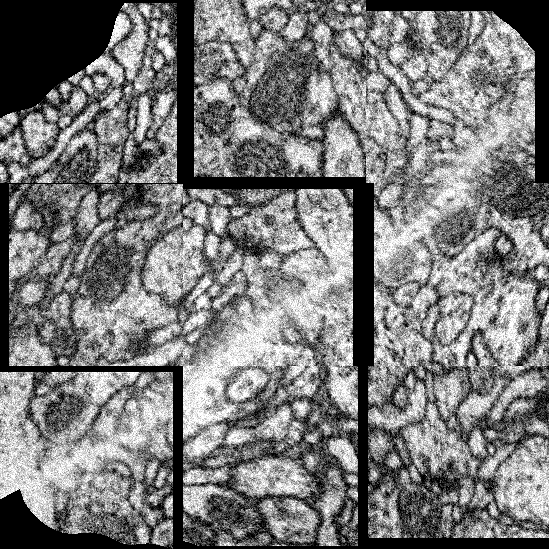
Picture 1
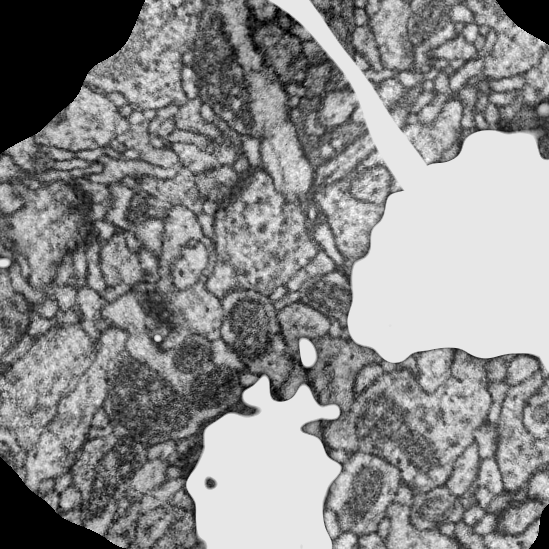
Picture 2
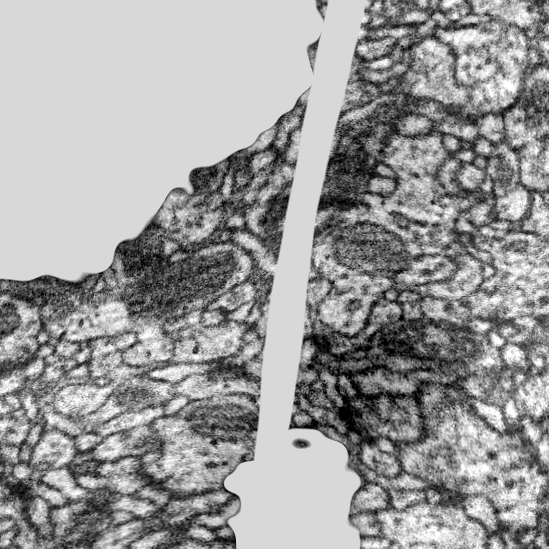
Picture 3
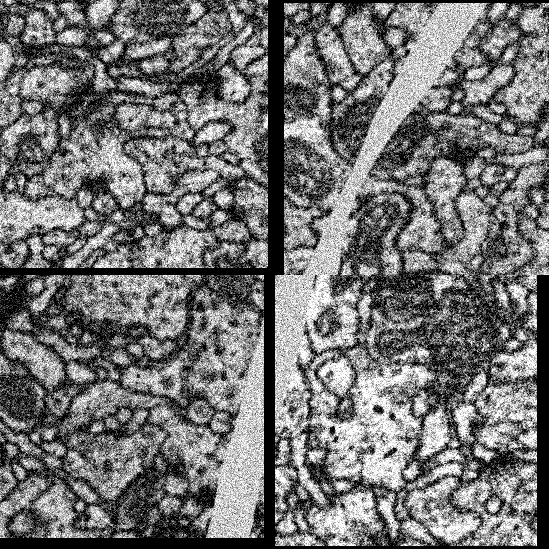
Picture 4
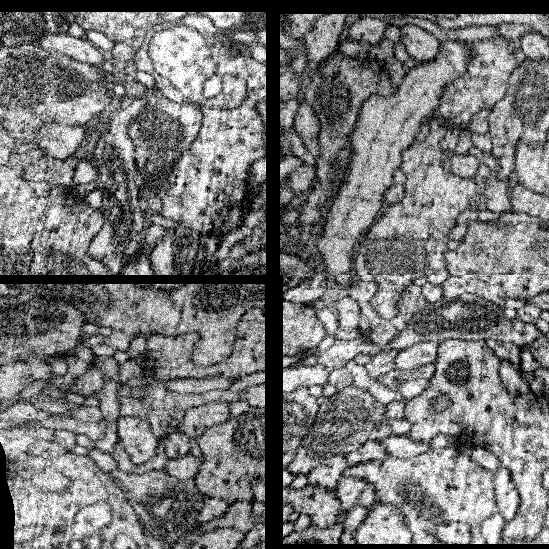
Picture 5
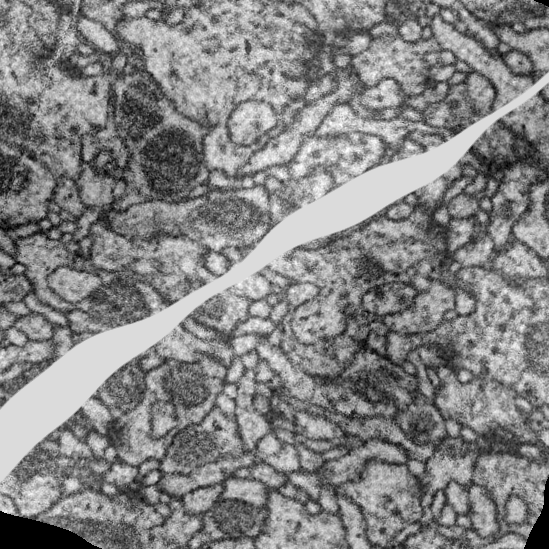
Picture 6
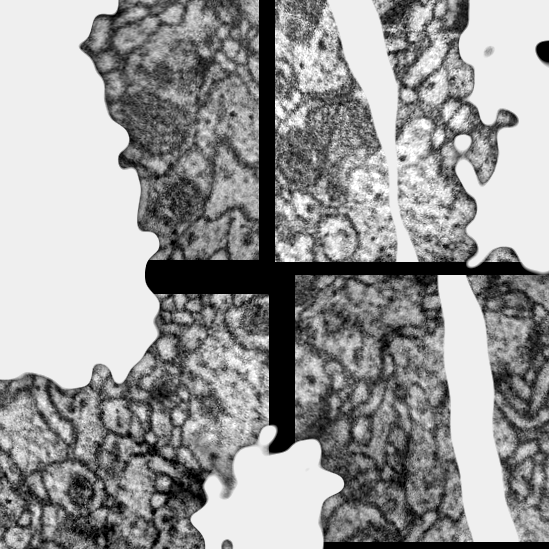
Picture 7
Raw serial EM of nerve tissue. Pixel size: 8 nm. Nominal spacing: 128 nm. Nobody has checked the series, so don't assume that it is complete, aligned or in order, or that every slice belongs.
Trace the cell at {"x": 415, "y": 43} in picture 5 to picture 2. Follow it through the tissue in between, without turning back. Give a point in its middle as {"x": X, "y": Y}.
{"x": 283, "y": 52}

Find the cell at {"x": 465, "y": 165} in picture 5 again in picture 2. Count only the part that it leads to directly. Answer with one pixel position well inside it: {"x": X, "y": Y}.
{"x": 261, "y": 240}

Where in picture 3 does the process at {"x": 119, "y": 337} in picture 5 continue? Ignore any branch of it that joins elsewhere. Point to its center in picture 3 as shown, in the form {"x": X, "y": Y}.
{"x": 70, "y": 351}

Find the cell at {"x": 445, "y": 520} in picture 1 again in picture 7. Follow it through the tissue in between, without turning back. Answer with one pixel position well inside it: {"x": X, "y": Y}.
{"x": 522, "y": 390}

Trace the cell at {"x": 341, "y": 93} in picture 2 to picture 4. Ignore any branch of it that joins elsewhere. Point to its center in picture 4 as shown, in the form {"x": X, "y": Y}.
{"x": 22, "y": 348}

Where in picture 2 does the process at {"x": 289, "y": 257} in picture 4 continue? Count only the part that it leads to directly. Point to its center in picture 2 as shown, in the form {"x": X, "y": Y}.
{"x": 301, "y": 323}

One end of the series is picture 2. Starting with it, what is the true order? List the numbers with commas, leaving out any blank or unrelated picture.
2, 1, 4, 7, 6, 3, 5

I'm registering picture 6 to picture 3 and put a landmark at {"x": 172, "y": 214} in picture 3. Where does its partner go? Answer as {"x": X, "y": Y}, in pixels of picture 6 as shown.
{"x": 213, "y": 140}

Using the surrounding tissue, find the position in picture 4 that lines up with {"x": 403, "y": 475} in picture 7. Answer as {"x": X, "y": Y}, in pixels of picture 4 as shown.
{"x": 91, "y": 432}

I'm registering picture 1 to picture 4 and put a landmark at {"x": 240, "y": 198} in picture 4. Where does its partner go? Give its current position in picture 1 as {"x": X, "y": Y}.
{"x": 247, "y": 240}

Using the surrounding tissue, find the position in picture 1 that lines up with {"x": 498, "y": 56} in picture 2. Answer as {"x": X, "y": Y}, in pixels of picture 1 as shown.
{"x": 119, "y": 486}

